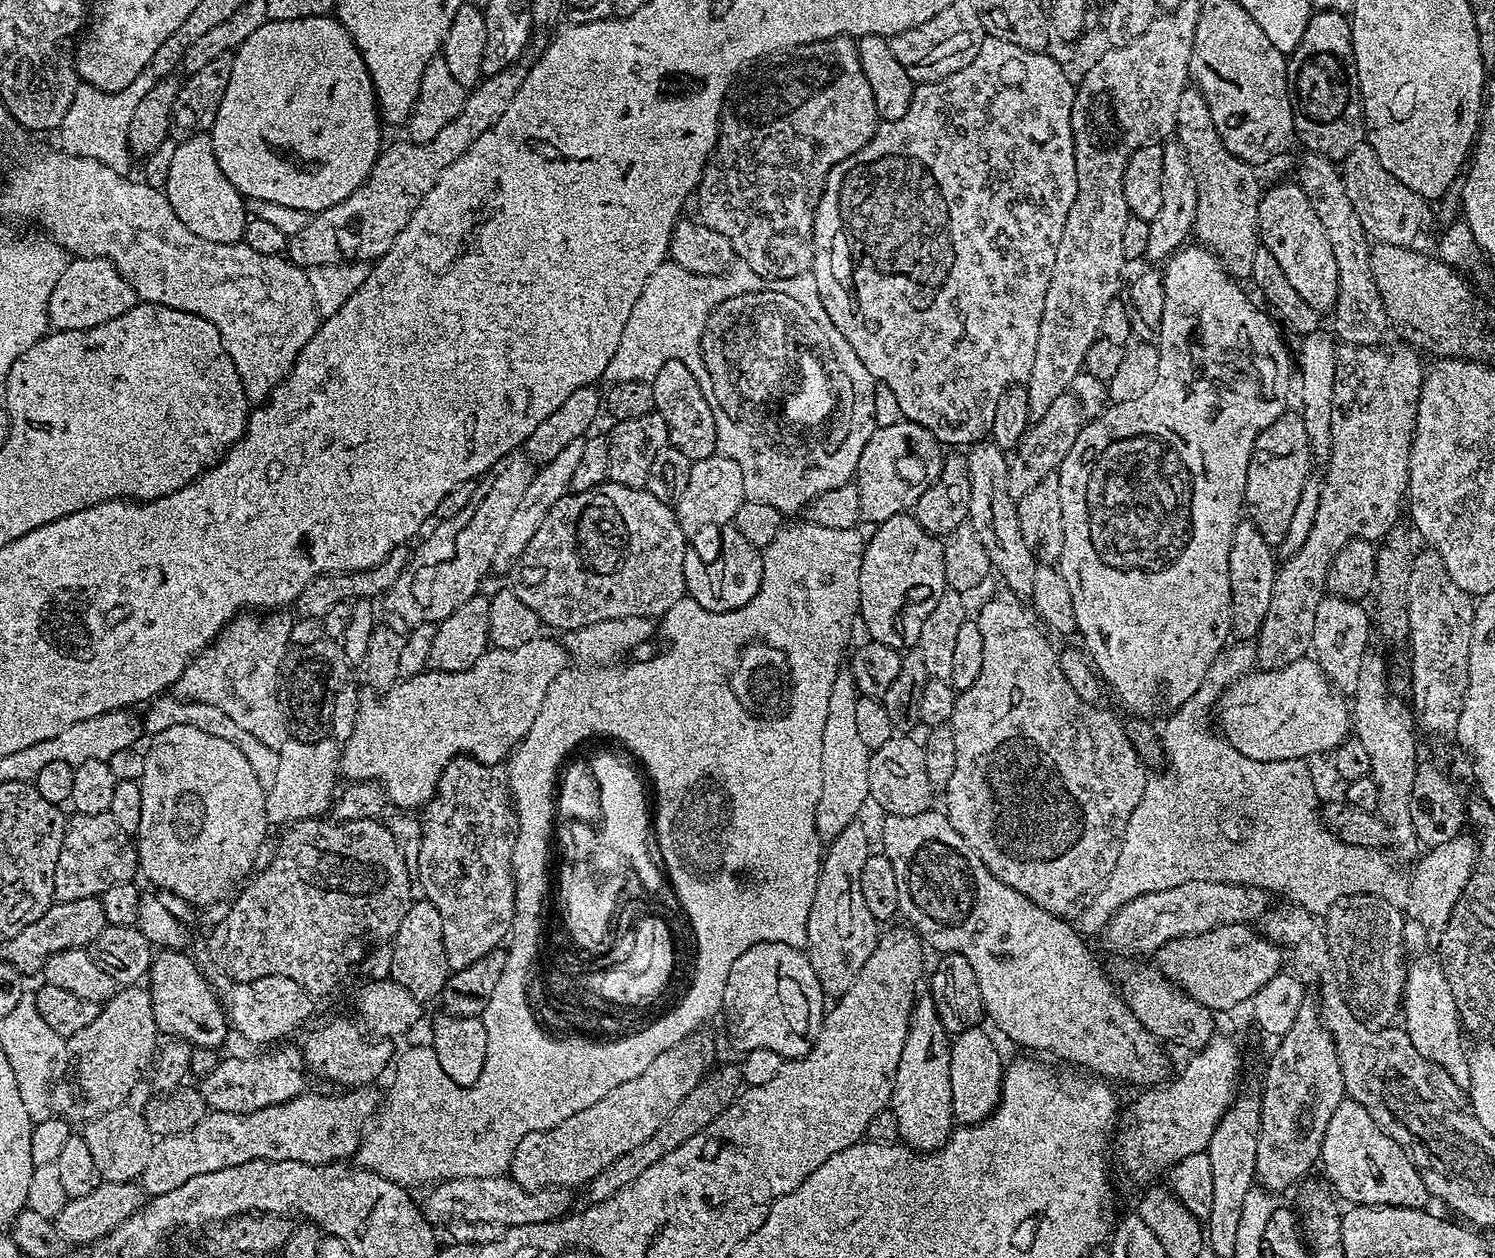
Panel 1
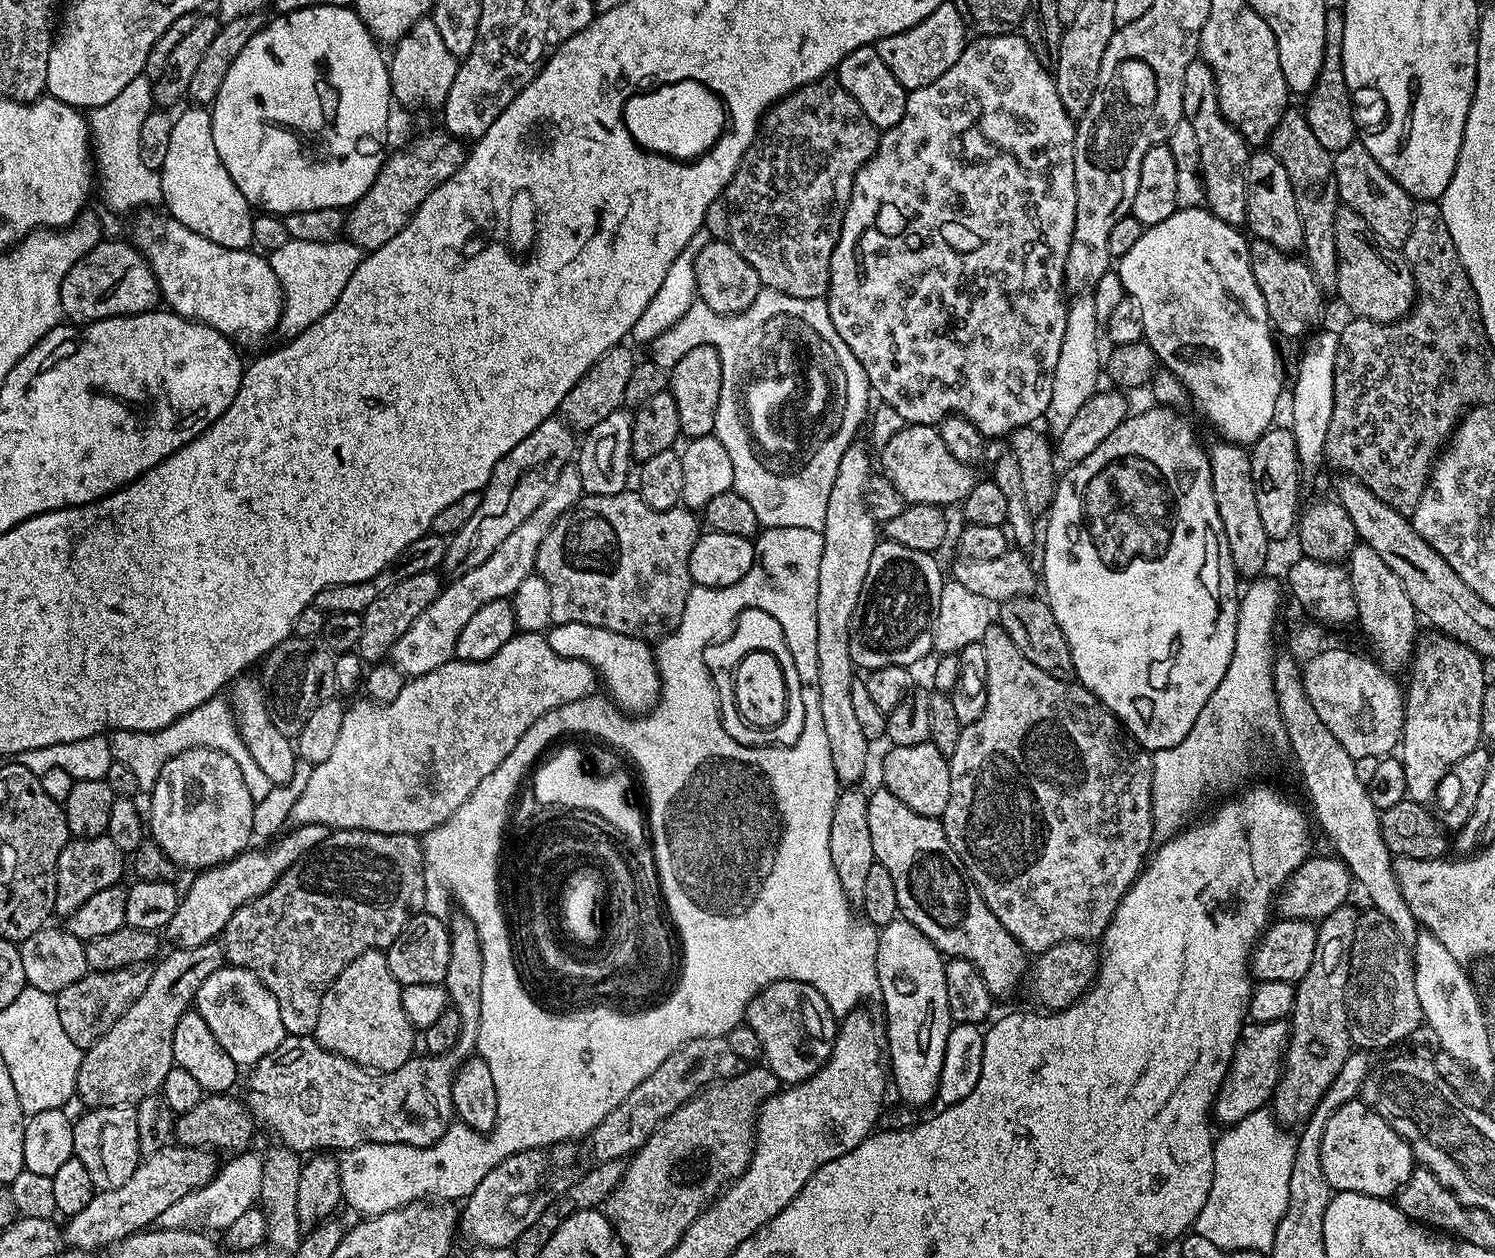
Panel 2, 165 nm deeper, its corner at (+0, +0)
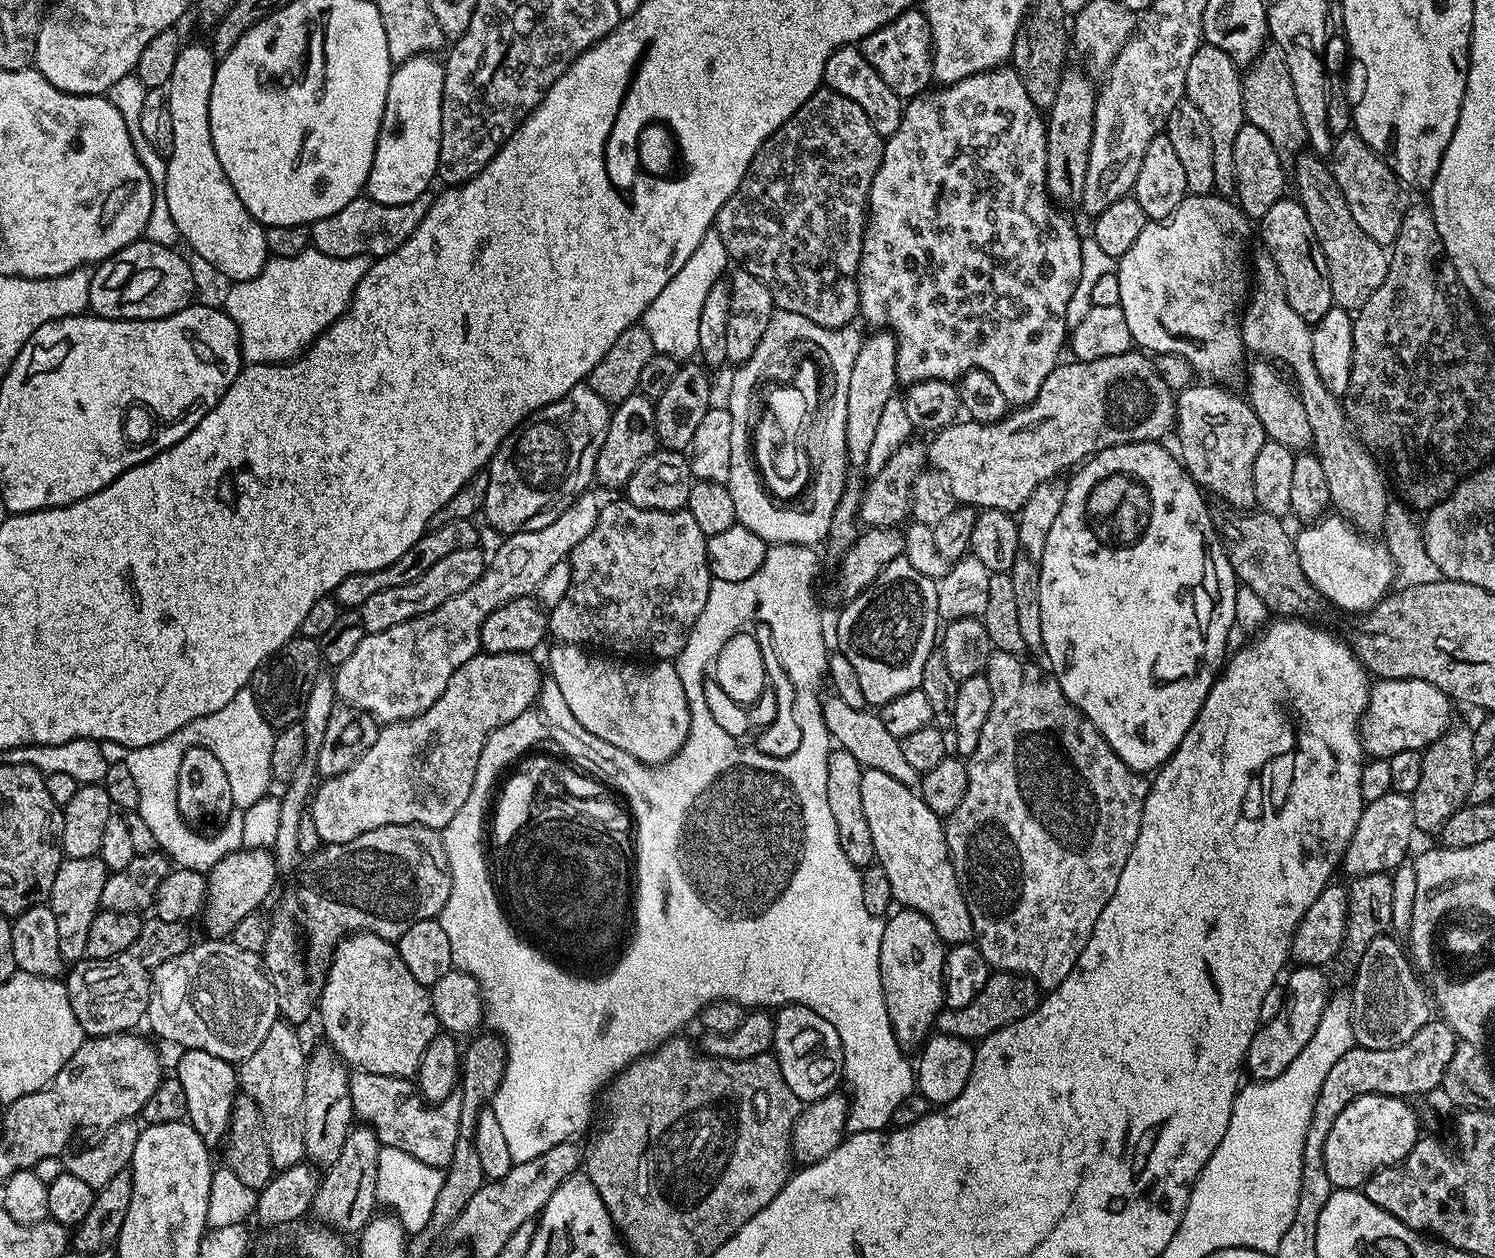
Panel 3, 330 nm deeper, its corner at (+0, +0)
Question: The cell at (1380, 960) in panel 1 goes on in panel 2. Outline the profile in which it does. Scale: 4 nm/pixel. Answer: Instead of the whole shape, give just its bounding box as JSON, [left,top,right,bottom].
[1346,908,1424,1050]

